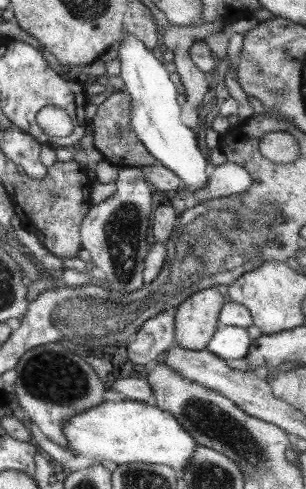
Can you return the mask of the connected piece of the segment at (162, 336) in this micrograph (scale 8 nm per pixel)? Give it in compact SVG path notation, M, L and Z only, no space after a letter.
M176 307L165 309L162 313L157 314L153 318L149 318L149 320L139 326L139 330L135 332L135 340L126 344L127 358L129 358L131 363L143 365L151 362L151 360L156 360L165 348L169 348L169 344L171 344L171 340L174 337L175 311Z

